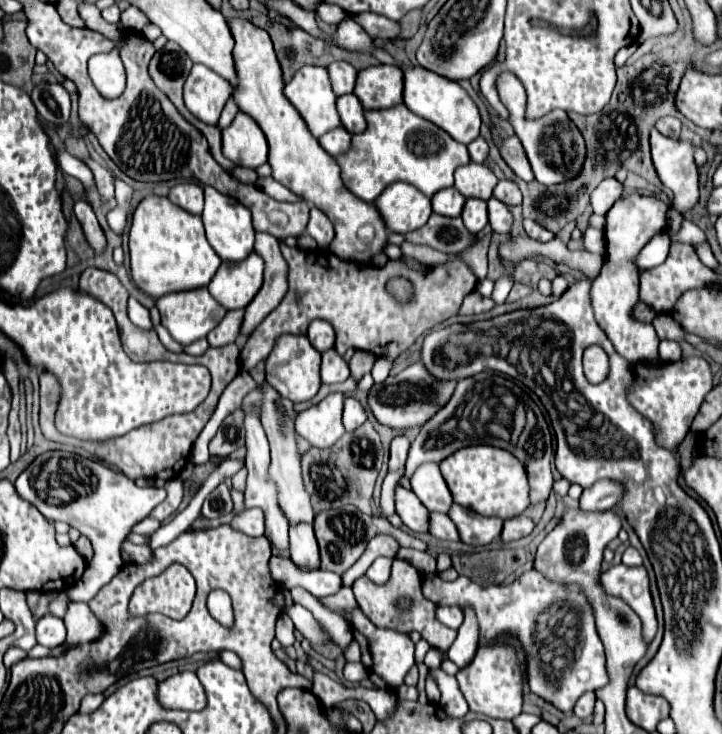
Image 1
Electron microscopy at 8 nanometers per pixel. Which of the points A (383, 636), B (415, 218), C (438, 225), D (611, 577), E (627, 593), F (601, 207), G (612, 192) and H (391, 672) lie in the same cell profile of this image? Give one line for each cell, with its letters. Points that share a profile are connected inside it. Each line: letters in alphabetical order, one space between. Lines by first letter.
A H
B
C
D E
F G

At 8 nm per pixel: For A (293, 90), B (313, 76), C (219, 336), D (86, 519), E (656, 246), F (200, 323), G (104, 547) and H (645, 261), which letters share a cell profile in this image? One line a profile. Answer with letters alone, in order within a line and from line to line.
A B
C
D G
E H
F

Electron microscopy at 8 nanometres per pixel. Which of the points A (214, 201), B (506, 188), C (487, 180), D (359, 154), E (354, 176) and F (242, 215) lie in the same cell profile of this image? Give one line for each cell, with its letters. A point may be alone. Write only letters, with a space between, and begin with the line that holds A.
A F
B
C
D E

